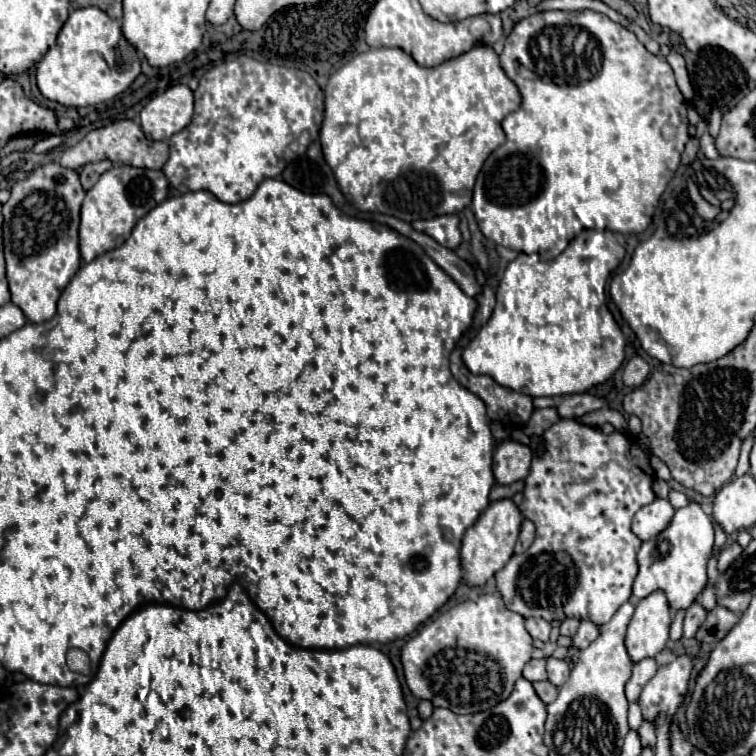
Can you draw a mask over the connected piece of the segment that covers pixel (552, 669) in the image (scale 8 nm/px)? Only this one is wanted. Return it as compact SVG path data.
M550 657L546 661L548 661L548 681L552 685L556 685L556 687L562 687L566 683L566 679L568 679L568 673L570 673L568 665L564 661L560 661L560 659L554 659L554 657Z

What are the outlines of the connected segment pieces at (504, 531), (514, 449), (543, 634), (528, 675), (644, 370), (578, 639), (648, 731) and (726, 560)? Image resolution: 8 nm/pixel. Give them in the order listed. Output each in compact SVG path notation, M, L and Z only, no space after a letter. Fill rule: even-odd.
M512 499L494 501L494 503L488 505L488 509L484 509L480 513L476 523L472 527L468 527L464 537L462 537L460 557L462 557L464 581L466 583L470 583L470 585L484 585L498 569L502 569L506 565L506 561L514 553L514 545L518 541L522 519L524 517L522 517L518 505Z
M504 439L496 445L492 471L498 483L508 485L518 479L524 479L530 471L530 463L532 463L530 447L512 439Z
M528 617L526 619L526 631L532 635L532 639L540 639L546 643L550 637L550 623L540 619L540 617Z
M530 659L524 665L522 677L528 681L546 681L546 661L544 659Z
M640 355L630 357L630 359L626 361L624 373L622 373L624 385L628 385L628 387L640 387L640 385L646 381L648 371L650 371L650 367L648 367L648 363L646 363Z
M582 621L578 633L572 637L572 647L574 649L586 649L586 645L590 645L598 635L598 625L594 625L592 621Z
M648 721L642 723L642 727L638 729L638 735L640 735L640 741L642 741L642 749L646 749L646 747L654 749L654 729Z
M738 543L726 545L720 553L720 559L718 559L718 573L724 573L740 557L740 553L742 553L742 547Z

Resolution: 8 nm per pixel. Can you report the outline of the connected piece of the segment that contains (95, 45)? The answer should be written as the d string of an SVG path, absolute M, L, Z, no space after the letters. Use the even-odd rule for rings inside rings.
M98 7L74 9L64 23L56 45L36 63L36 83L44 99L64 107L90 107L114 99L140 75L140 53L122 35L116 19Z

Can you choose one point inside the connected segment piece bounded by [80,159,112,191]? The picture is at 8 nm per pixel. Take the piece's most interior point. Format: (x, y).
(89, 175)

